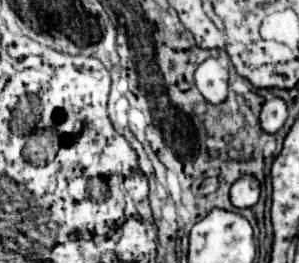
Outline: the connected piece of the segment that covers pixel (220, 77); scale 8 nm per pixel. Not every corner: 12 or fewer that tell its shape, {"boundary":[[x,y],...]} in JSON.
{"boundary":[[216,58],[198,66],[194,82],[208,104],[228,96],[228,68]]}

